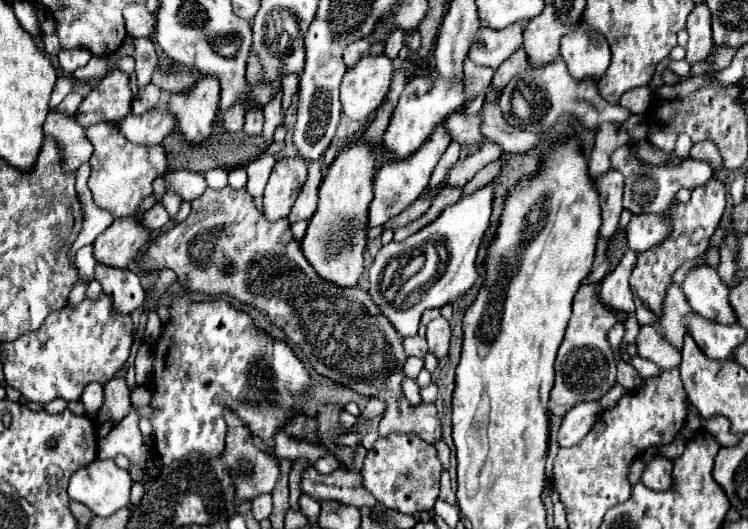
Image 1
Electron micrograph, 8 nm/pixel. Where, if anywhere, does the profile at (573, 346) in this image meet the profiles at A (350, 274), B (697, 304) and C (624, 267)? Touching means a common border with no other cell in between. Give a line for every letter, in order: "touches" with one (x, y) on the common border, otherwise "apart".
A: apart
B: apart
C: touches (604, 301)

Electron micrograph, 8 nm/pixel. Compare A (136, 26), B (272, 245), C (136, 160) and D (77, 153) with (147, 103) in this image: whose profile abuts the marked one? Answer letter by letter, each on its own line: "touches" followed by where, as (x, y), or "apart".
A: apart
B: apart
C: apart
D: apart

